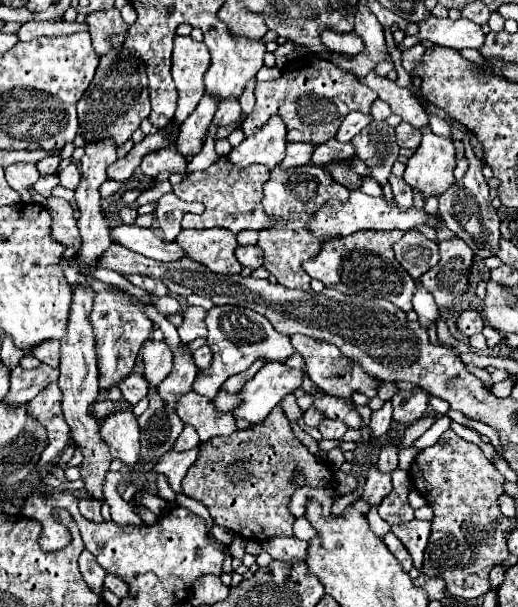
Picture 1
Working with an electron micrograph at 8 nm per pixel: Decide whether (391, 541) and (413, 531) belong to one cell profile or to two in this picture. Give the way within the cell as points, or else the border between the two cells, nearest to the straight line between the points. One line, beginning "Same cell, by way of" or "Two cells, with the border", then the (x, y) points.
Two cells, with the border (391, 531), (410, 553), (413, 566)

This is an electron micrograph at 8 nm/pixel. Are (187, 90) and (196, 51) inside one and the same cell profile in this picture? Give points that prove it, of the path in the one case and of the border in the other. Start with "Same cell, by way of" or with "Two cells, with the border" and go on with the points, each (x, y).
Same cell, by way of (194, 71)

